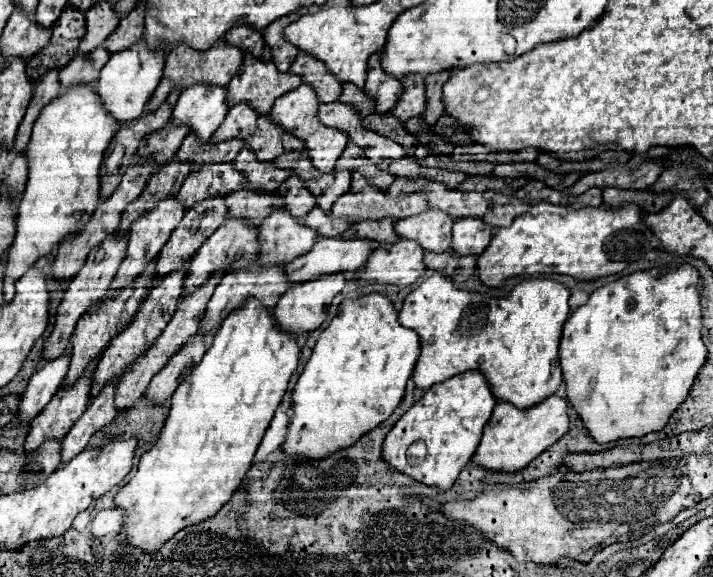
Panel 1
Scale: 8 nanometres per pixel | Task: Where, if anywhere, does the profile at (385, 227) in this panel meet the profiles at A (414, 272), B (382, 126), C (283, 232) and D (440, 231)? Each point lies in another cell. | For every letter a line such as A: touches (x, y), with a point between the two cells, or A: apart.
A: touches (388, 242)
B: apart
C: apart
D: touches (395, 230)

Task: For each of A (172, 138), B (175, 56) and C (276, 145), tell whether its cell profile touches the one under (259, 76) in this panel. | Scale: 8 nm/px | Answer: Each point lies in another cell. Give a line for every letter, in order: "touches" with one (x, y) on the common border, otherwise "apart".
A: apart
B: touches (239, 69)
C: touches (251, 107)

